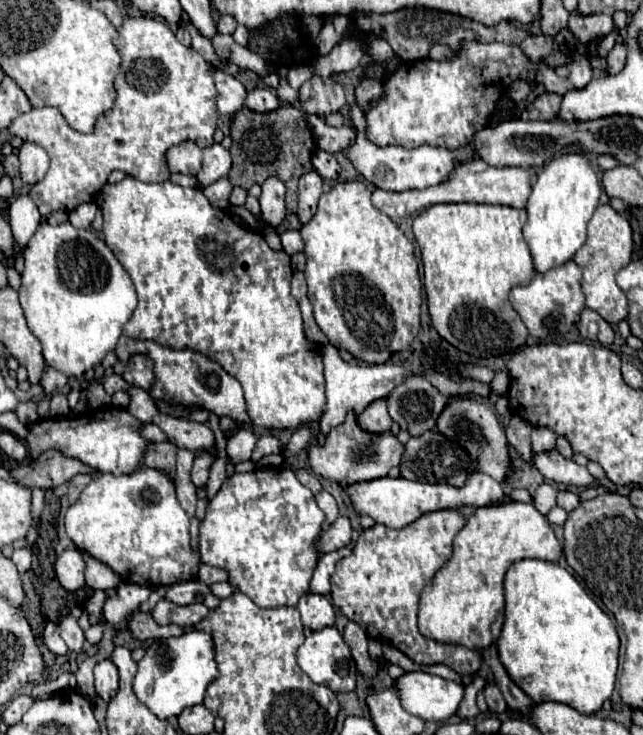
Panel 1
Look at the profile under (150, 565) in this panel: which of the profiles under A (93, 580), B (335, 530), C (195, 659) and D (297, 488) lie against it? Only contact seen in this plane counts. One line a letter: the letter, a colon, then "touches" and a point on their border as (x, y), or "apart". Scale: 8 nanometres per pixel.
A: touches (104, 564)
B: apart
C: apart
D: touches (200, 556)

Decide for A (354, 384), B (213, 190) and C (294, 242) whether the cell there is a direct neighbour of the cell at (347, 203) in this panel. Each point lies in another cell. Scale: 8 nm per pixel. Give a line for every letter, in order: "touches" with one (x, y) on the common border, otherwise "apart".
A: touches (370, 364)
B: apart
C: touches (302, 240)

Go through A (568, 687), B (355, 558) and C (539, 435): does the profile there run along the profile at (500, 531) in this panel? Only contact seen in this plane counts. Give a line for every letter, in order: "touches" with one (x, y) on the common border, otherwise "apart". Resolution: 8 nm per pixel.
A: touches (503, 586)
B: touches (419, 600)
C: apart

